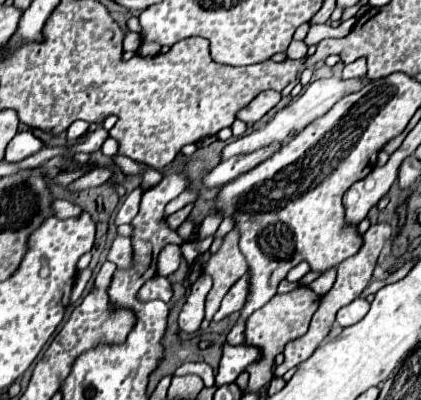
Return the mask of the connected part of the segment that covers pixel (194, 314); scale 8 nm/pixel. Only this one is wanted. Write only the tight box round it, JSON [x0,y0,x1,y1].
[178,274,210,332]

